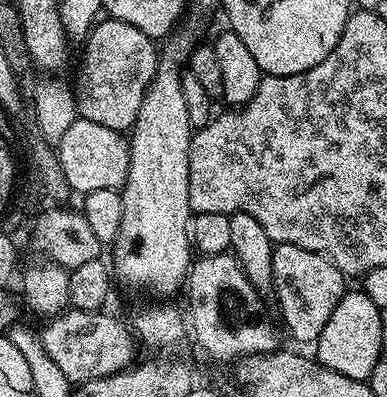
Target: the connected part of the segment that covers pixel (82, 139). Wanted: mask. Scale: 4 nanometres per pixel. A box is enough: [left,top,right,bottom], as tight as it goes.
[56,117,130,196]

